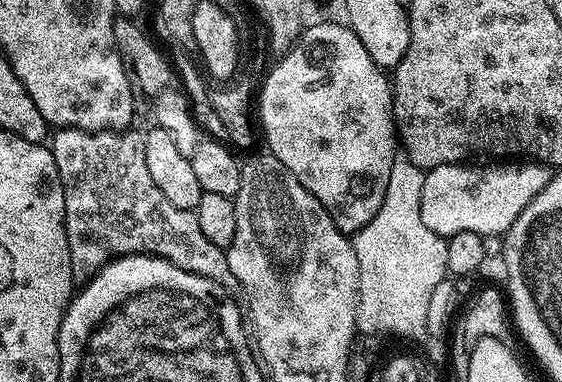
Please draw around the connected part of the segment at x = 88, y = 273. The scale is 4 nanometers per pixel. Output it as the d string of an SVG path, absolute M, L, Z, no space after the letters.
M59 128L50 139L49 149L61 176L61 188L65 192L71 277L76 283L86 283L94 278L98 270L116 258L125 258L129 254L150 254L152 258L164 258L165 261L172 262L185 272L205 276L225 291L235 292L240 289L237 276L233 276L233 268L229 268L226 249L212 244L201 233L201 224L197 224L195 211L177 208L177 204L172 204L162 194L161 188L153 184L153 175L145 164L145 140L140 131L135 131L135 128L122 132Z

